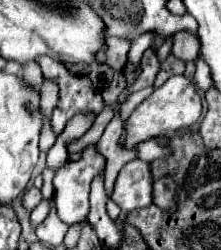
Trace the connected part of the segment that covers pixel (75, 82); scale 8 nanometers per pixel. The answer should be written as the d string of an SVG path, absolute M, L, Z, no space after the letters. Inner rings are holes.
M42 55L38 59L44 77L56 81L60 85L60 103L52 111L52 131L56 135L62 133L64 125L74 117L74 113L88 113L88 111L102 111L102 91L96 89L86 75L70 75L66 67L62 67L56 59Z

